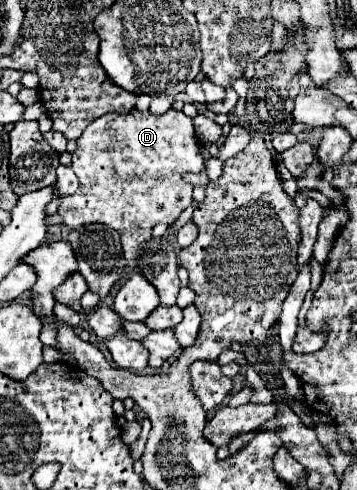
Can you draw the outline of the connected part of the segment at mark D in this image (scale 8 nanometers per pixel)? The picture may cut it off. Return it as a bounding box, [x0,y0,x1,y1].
[59,109,203,261]

